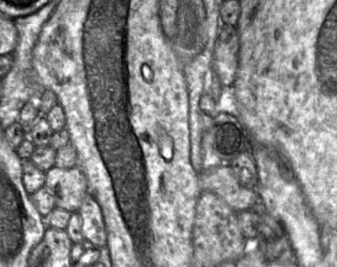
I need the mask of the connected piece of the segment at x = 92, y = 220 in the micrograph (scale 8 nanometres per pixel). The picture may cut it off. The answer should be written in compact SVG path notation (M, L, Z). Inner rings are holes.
M89 192L77 211L81 218L81 232L85 240L102 248L107 244L107 234L101 208Z

